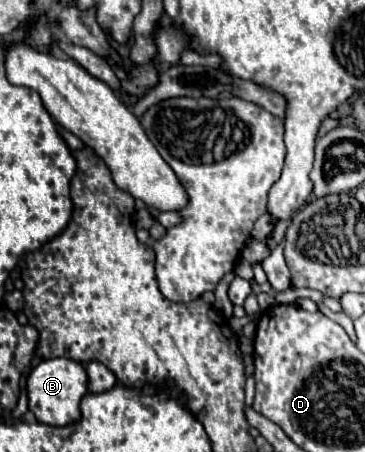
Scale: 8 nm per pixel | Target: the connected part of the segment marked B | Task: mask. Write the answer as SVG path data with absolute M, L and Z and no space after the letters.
M49 359L41 361L27 377L27 393L29 393L29 409L41 423L53 427L65 427L67 423L79 421L79 403L83 395L89 393L87 389L87 371L79 361L73 359Z

